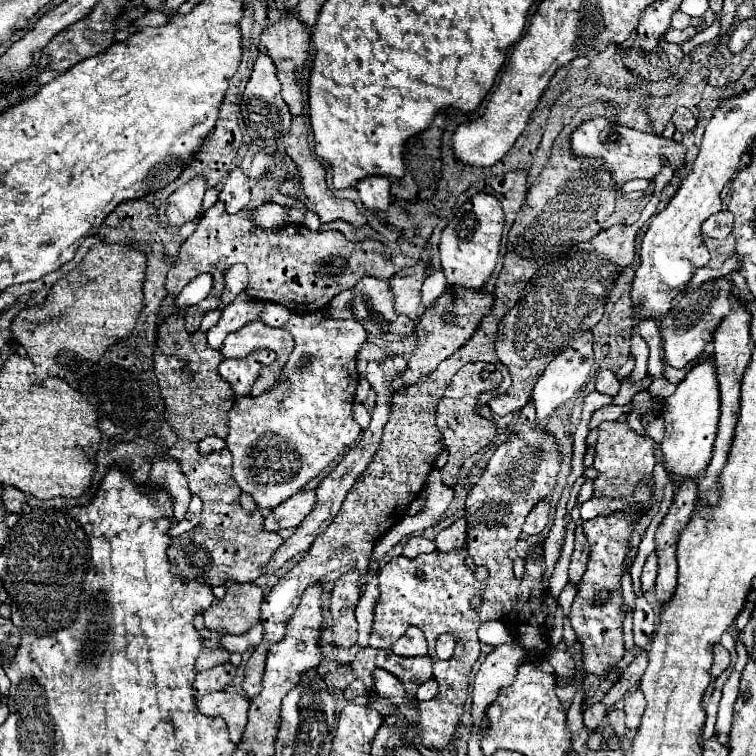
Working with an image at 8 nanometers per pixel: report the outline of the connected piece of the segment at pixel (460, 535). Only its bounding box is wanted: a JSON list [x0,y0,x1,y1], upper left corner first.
[435,519,467,553]

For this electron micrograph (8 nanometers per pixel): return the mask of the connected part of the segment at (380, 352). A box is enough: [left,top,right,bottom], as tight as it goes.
[358,342,392,362]

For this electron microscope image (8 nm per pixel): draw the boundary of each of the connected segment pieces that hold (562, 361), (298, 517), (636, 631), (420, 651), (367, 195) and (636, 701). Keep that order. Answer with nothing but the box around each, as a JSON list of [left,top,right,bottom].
[[533,331,593,421],[265,489,317,531],[633,595,655,646],[391,627,427,657],[357,177,391,211],[625,689,645,729]]

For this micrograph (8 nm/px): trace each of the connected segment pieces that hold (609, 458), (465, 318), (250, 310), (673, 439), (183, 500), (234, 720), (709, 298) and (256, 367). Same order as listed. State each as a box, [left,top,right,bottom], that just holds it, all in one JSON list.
[[593,421,655,497],[401,289,493,385],[207,291,265,349],[661,361,719,481],[149,451,191,521],[195,691,249,743],[661,279,733,369],[219,349,275,397]]

